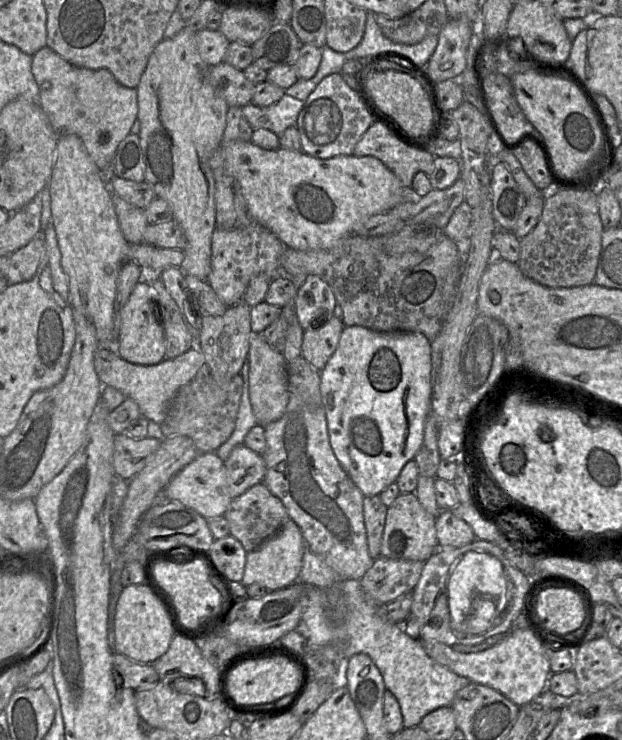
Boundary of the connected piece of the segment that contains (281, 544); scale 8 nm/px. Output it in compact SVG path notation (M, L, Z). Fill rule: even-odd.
M289 519L272 537L265 540L253 551L247 552L244 575L241 584L246 588L254 583L276 591L291 586L298 581L302 568L306 543L298 525Z

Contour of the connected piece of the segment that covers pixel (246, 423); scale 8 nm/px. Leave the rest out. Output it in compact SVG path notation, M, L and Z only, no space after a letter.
M247 358L243 363L243 366L240 371L240 376L243 379L243 391L240 401L240 407L238 410L238 415L236 419L236 424L234 431L231 436L225 441L215 452L225 461L233 448L244 443L244 438L249 430L258 424L257 419L255 418L249 398L249 363Z

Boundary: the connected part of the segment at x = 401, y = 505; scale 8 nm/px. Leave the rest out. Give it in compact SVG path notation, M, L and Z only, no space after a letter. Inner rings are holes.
M414 492L400 493L387 510L380 557L425 562L440 548L435 524L436 516L424 509Z

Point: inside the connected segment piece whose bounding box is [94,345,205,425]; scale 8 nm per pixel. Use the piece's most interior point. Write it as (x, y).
(152, 387)

